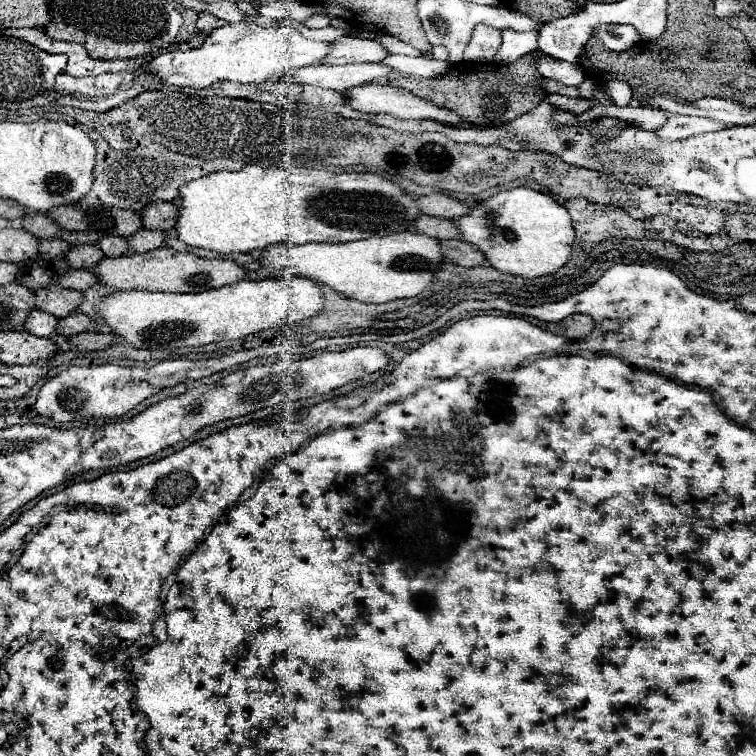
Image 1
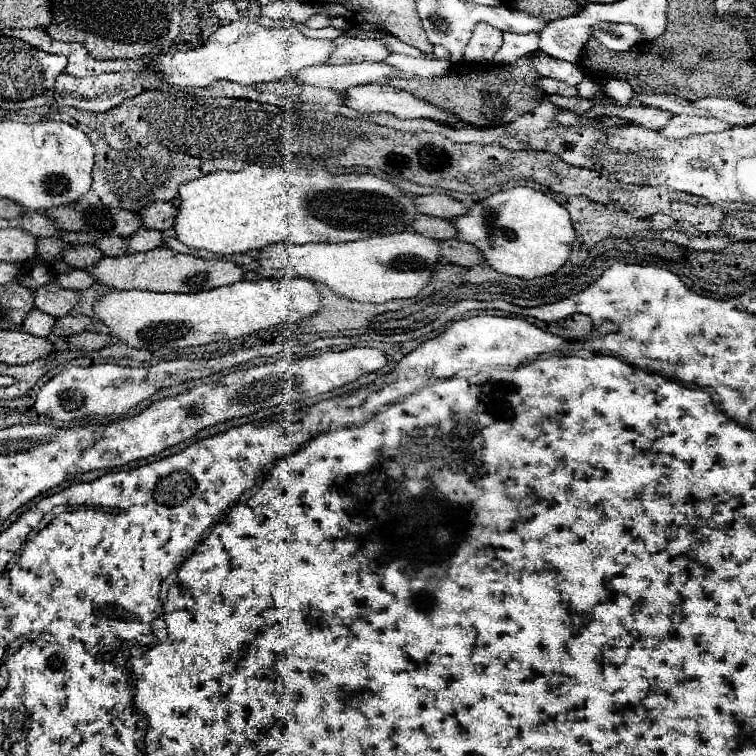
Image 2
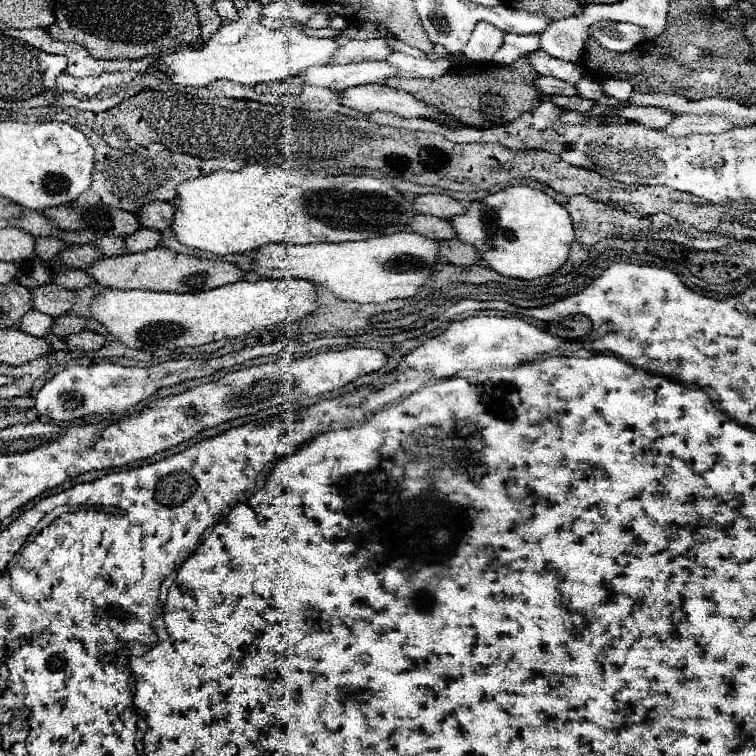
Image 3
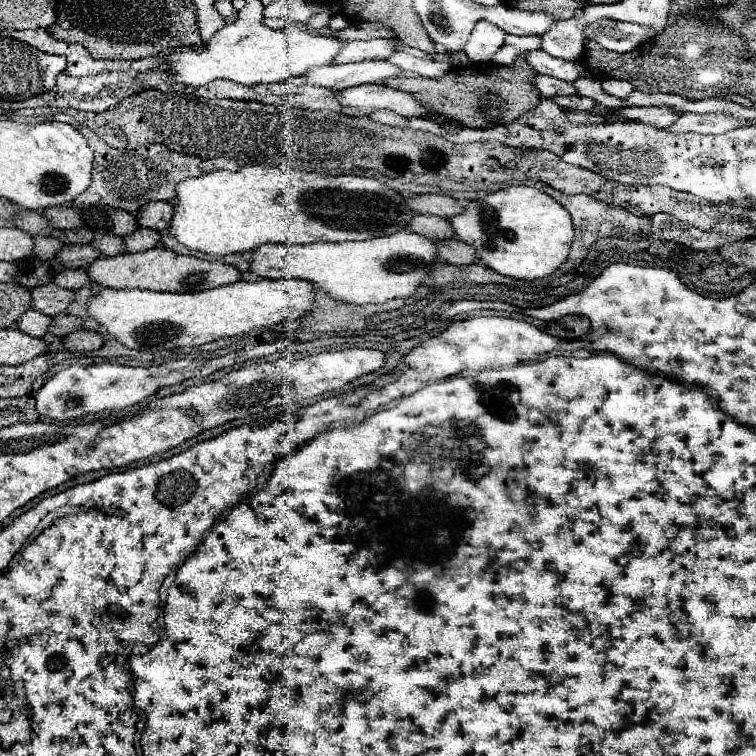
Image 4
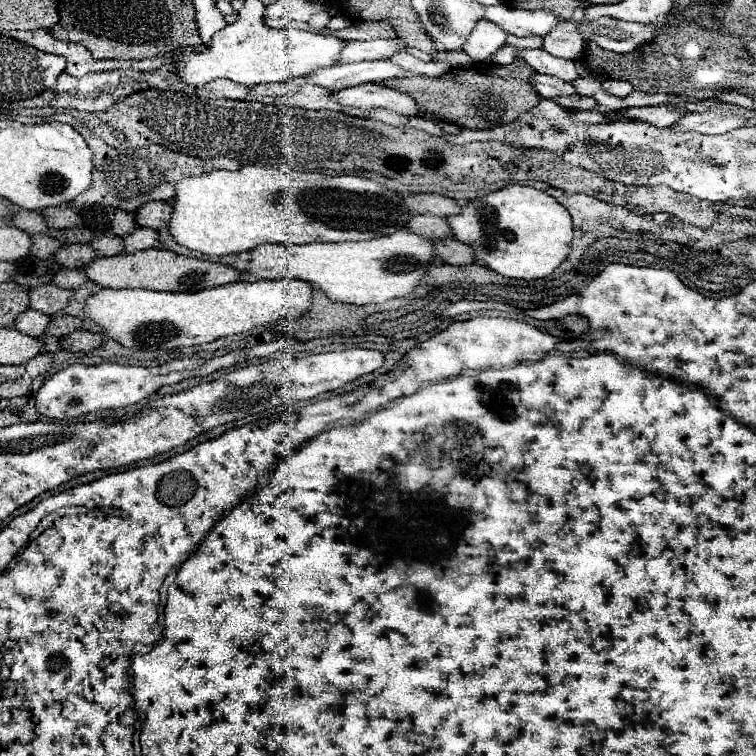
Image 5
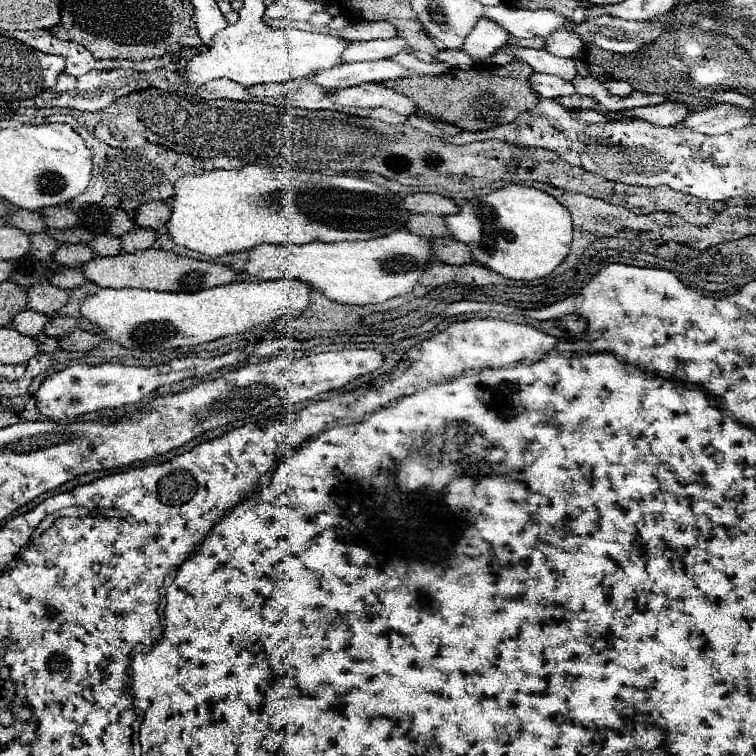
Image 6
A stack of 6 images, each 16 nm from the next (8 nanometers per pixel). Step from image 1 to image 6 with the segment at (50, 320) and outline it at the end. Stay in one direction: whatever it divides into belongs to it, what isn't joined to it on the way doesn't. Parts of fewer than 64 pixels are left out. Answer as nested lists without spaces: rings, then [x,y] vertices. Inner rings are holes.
[[[24,310],[14,318],[14,330],[26,336],[38,336],[42,334],[44,326],[48,324],[48,316],[34,312],[34,310]]]

